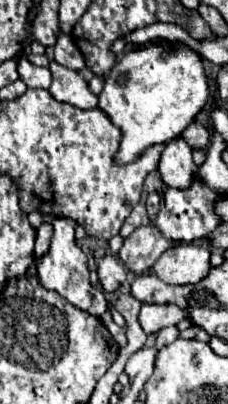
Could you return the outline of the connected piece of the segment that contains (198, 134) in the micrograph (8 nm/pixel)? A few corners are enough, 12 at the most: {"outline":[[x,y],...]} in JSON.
{"outline":[[201,122],[189,124],[181,136],[191,148],[209,144],[209,130]]}

